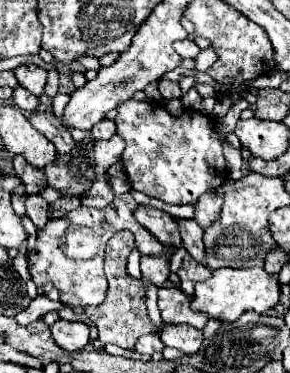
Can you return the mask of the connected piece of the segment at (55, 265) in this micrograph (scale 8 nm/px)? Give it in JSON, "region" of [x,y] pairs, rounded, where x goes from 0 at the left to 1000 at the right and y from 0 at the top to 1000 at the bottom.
{"region":[[[448,517],[407,523],[372,555],[359,560],[303,560],[269,555],[241,571],[228,571],[214,587],[172,587],[145,619],[131,619],[124,668],[103,678],[97,721],[117,748],[117,759],[159,764],[166,753],[186,759],[186,769],[207,780],[207,807],[234,823],[269,818],[345,818],[372,780],[372,753],[359,737],[359,668],[366,646],[421,619],[441,614],[469,630],[469,662],[490,684],[552,684],[566,657],[545,651],[517,619],[503,619],[469,587],[462,560],[469,539]]]}

